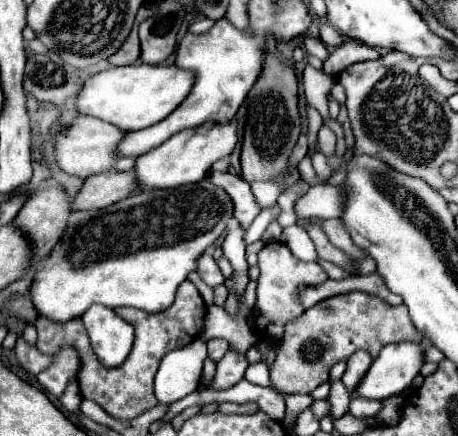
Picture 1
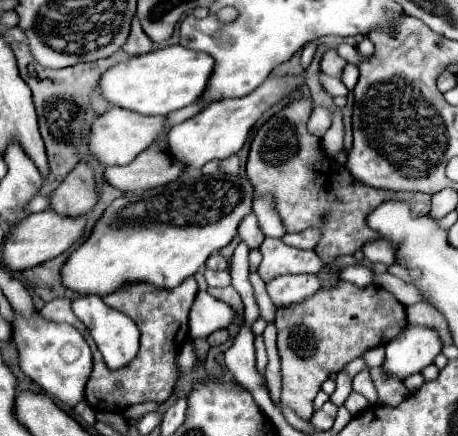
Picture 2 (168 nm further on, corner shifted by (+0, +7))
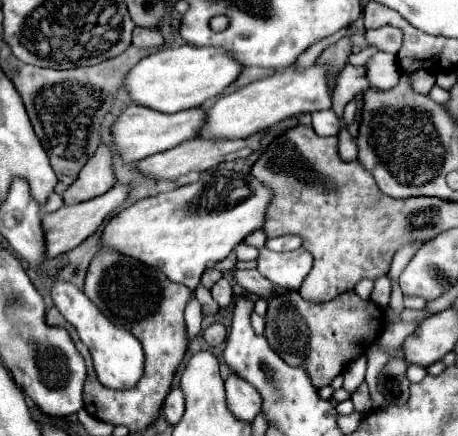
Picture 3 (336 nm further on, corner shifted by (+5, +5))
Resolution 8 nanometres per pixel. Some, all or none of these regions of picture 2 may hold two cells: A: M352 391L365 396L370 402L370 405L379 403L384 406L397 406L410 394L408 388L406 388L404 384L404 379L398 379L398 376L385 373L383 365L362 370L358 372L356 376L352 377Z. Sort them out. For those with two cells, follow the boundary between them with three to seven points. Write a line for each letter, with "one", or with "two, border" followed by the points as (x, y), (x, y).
A: two, border (370, 369), (369, 375), (376, 390), (378, 402)

